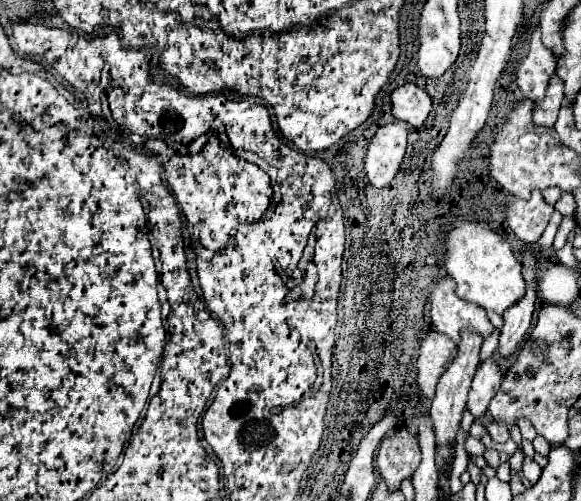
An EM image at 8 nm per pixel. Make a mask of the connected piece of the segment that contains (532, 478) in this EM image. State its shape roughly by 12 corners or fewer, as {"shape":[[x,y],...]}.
{"shape":[[524,460],[524,478],[538,482],[542,468],[534,460]]}

